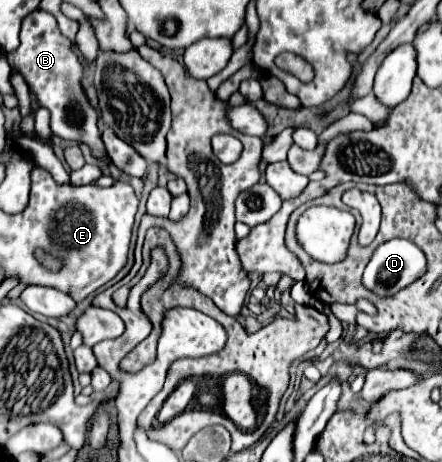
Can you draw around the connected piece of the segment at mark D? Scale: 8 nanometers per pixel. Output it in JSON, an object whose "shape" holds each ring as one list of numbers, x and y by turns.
{"shape":[[409,239,379,245,365,267,363,285,377,295,393,295,425,271,425,255]]}

